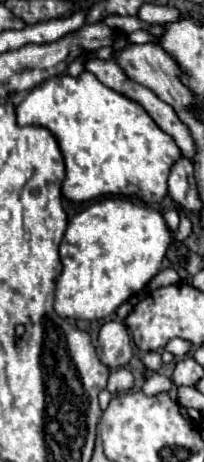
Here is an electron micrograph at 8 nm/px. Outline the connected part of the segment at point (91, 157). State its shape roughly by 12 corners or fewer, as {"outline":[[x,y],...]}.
{"outline":[[88,70],[32,88],[20,126],[54,134],[62,196],[168,194],[180,148]]}

